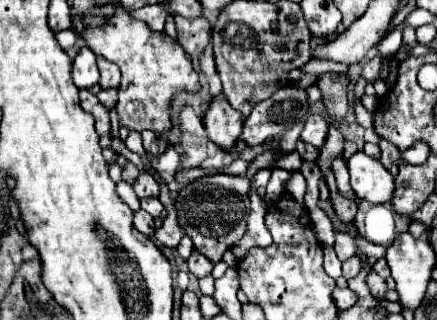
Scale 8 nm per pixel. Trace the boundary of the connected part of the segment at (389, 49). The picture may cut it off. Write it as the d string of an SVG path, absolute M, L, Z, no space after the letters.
M401 29L393 31L391 35L387 35L387 37L379 43L379 55L381 55L381 57L387 57L389 53L393 55L399 47L401 47Z

